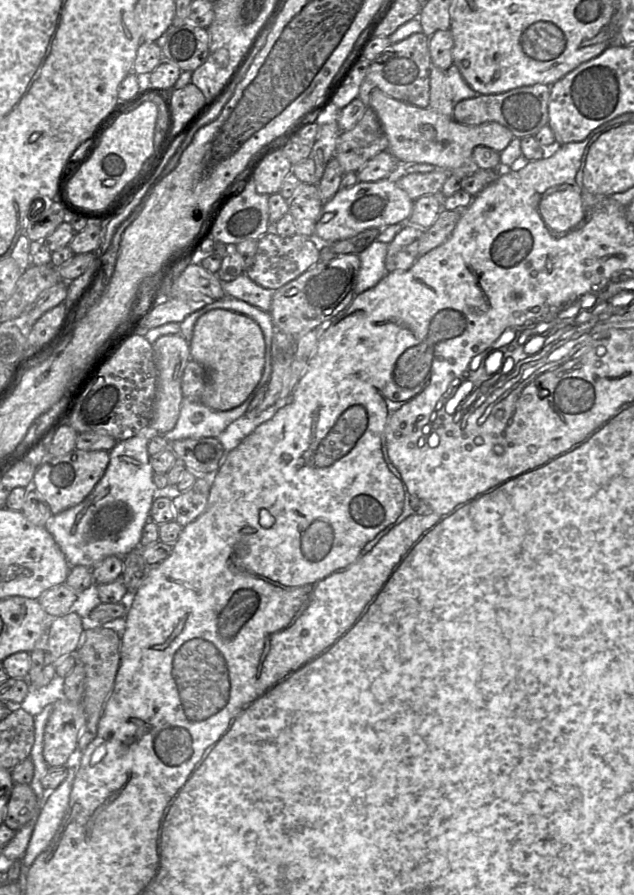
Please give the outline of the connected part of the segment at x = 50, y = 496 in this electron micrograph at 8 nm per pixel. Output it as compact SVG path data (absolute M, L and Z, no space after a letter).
M74 449L66 455L48 456L37 467L32 480L32 489L35 489L47 502L53 515L74 507L81 503L94 489L103 477L110 461L107 451L83 451Z

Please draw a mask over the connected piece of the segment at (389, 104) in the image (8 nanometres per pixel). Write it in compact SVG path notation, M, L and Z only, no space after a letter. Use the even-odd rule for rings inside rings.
M379 89L370 93L370 108L378 116L388 138L388 151L398 163L431 164L459 176L471 176L479 169L473 160L475 147L485 146L500 153L514 138L508 128L497 122L463 125L430 107L420 108L394 99Z

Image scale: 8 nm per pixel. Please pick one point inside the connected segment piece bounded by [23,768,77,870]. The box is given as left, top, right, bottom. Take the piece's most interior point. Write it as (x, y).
(54, 807)

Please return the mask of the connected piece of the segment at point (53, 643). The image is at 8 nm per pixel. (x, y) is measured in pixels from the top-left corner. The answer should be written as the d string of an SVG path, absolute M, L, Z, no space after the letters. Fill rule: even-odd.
M70 611L51 620L47 635L47 651L53 661L75 652L83 639L82 617Z

